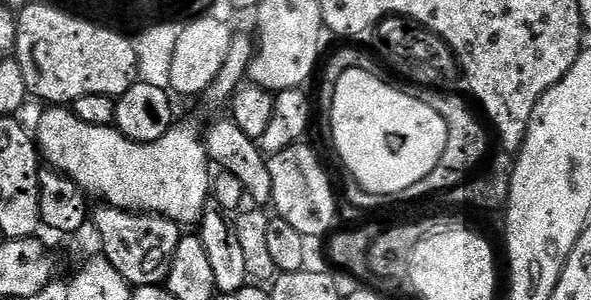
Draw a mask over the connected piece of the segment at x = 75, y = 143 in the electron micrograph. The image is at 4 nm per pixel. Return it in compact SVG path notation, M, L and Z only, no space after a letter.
M48 108L40 118L36 130L34 126L34 141L42 155L43 161L51 169L59 170L68 175L70 180L78 184L78 188L88 195L89 199L101 198L101 203L118 210L130 210L146 214L161 214L180 223L181 227L199 223L210 202L213 171L208 171L210 159L208 149L204 146L201 131L196 131L190 123L174 124L162 136L162 140L153 142L135 142L117 130L115 125L95 126L78 120L78 116L68 108Z

